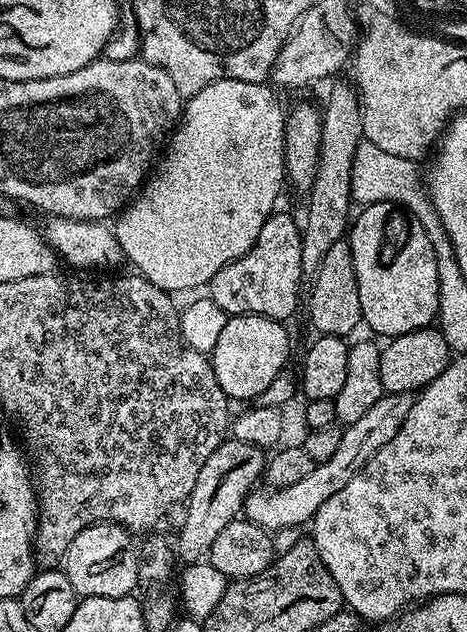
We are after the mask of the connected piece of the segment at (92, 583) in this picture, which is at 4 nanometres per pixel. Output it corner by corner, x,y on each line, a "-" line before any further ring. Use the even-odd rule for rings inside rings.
101,522
84,528
84,532
80,532
72,544
68,544
60,569
68,576
68,584
72,584
74,591
82,598
119,598
137,591
139,561
140,550
135,535
115,522

